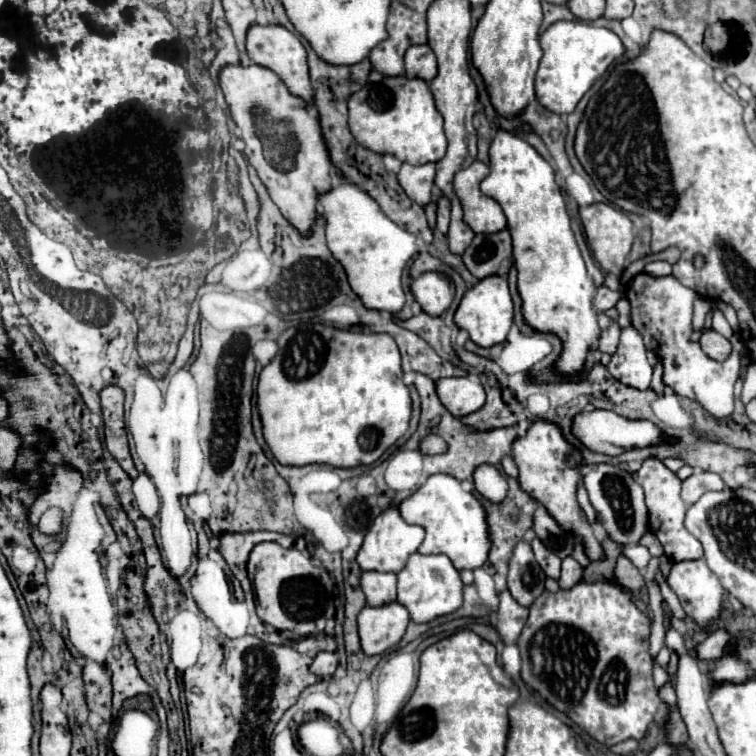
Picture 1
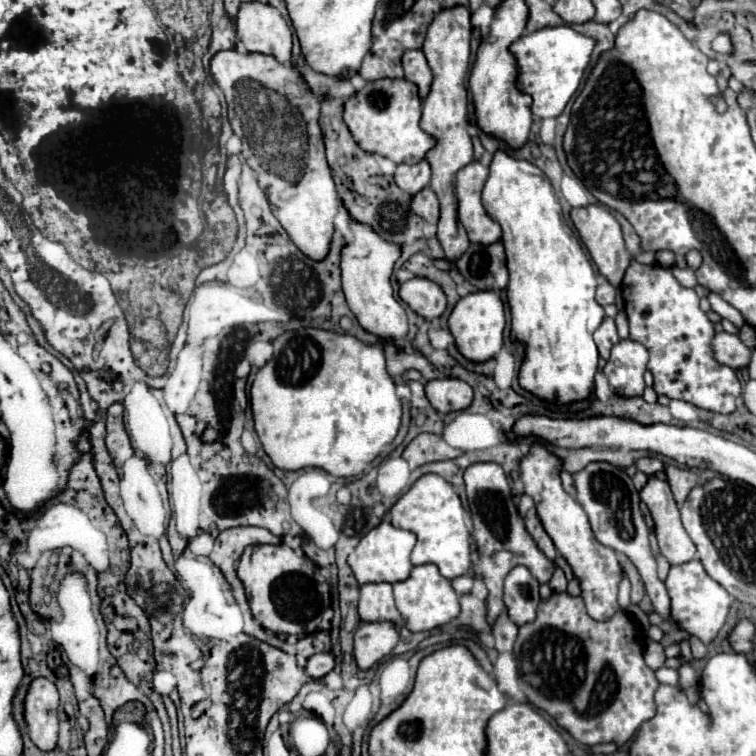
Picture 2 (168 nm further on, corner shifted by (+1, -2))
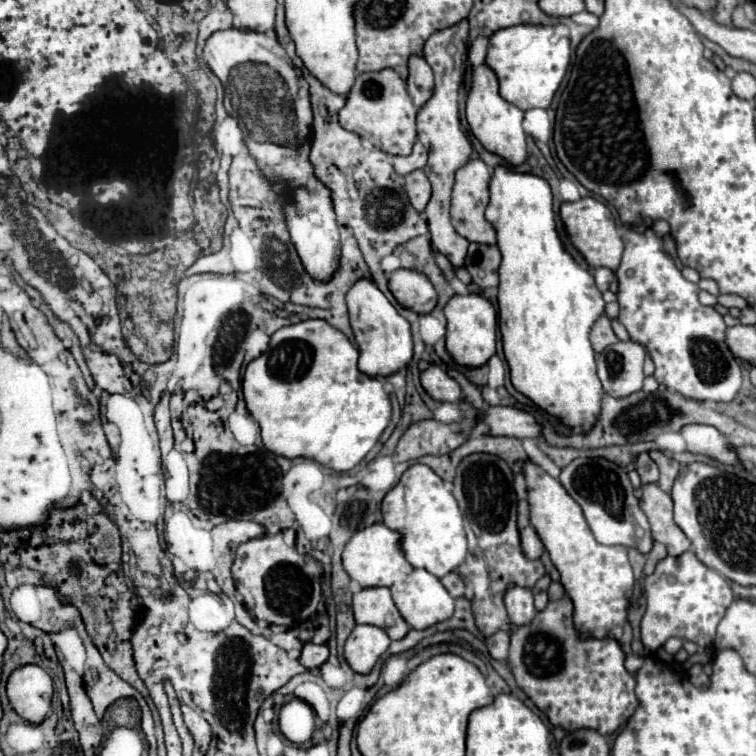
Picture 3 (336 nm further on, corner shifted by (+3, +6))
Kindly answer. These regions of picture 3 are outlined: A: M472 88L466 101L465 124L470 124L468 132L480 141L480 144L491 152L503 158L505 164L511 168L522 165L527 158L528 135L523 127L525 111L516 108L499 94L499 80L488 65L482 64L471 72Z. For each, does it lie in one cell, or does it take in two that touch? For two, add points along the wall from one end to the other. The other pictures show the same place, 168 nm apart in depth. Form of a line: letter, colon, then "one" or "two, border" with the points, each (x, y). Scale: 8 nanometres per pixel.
A: one

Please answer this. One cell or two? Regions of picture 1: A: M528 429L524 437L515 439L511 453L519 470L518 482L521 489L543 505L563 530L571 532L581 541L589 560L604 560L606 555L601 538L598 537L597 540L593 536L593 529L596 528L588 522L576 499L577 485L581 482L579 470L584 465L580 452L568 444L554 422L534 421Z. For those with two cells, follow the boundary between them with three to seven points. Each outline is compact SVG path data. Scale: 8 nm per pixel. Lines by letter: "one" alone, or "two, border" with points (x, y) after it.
A: one

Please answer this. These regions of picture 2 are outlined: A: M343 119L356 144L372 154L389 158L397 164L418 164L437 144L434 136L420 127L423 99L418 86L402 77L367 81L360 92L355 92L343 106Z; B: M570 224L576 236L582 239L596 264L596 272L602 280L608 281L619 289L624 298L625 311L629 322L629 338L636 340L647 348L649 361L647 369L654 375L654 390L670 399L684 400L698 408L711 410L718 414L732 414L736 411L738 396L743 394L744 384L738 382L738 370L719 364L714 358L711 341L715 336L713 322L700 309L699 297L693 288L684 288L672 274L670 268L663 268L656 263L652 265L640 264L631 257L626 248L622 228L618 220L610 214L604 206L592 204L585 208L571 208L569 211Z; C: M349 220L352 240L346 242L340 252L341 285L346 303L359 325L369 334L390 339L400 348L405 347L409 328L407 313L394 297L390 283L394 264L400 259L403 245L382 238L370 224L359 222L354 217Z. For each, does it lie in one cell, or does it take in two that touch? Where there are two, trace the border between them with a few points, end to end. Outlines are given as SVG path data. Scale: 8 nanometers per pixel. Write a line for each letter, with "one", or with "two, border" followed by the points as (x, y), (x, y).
A: one
B: two, border (633, 259), (624, 272), (619, 288)
C: one

